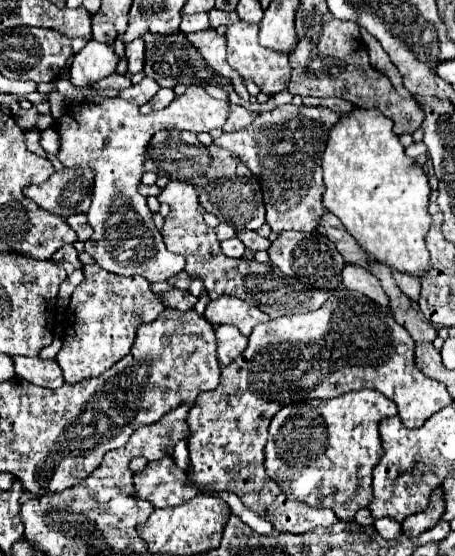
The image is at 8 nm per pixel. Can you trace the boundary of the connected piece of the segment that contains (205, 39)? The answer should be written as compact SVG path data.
M213 28L209 30L203 30L203 32L193 32L193 34L187 34L187 38L193 42L193 46L203 54L203 58L207 60L209 66L213 66L221 76L233 80L233 86L235 86L235 92L243 98L243 100L249 100L249 92L247 88L243 86L243 80L241 76L227 64L225 60L225 52L227 52L227 40L225 36L219 36Z

